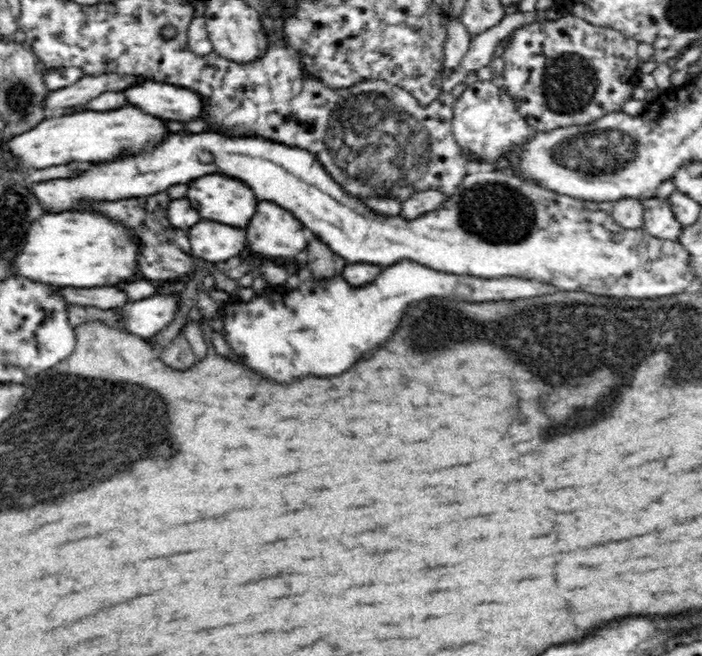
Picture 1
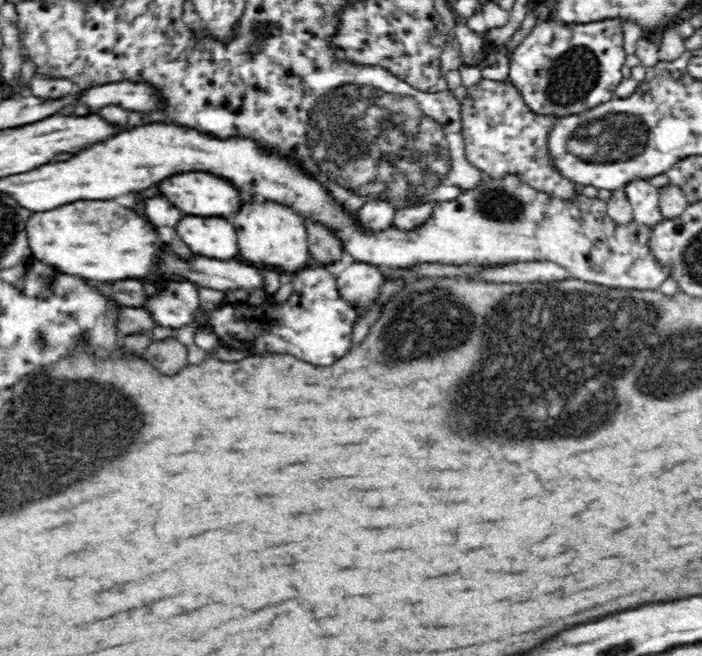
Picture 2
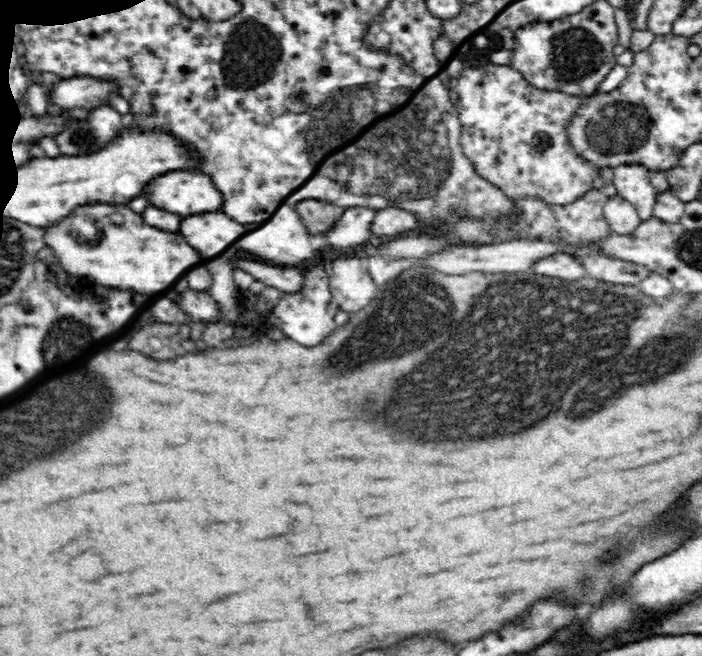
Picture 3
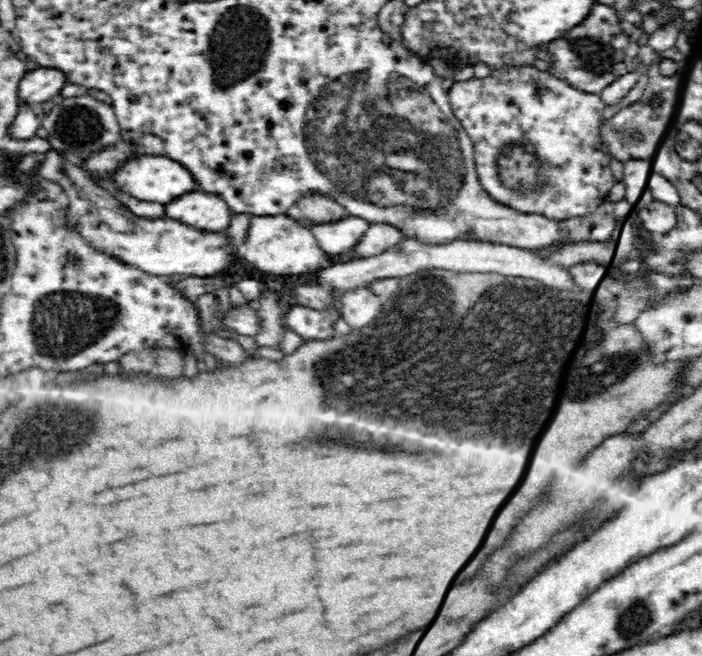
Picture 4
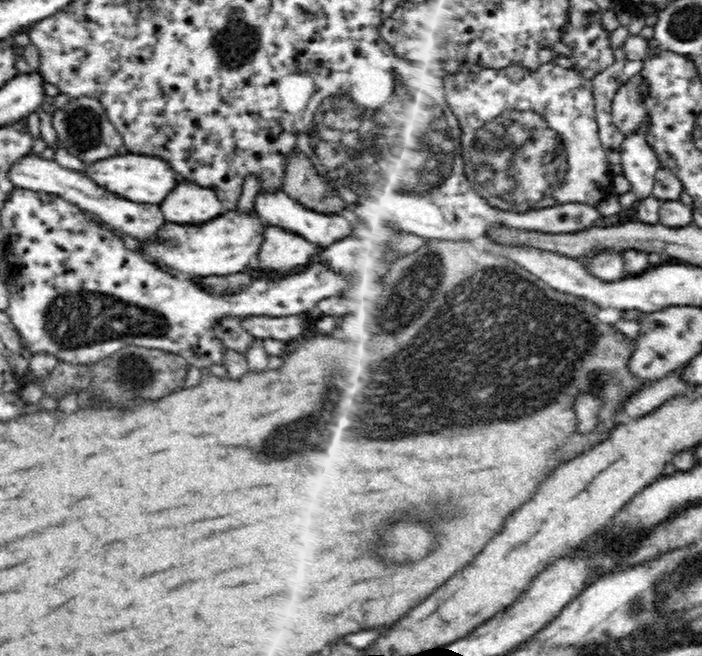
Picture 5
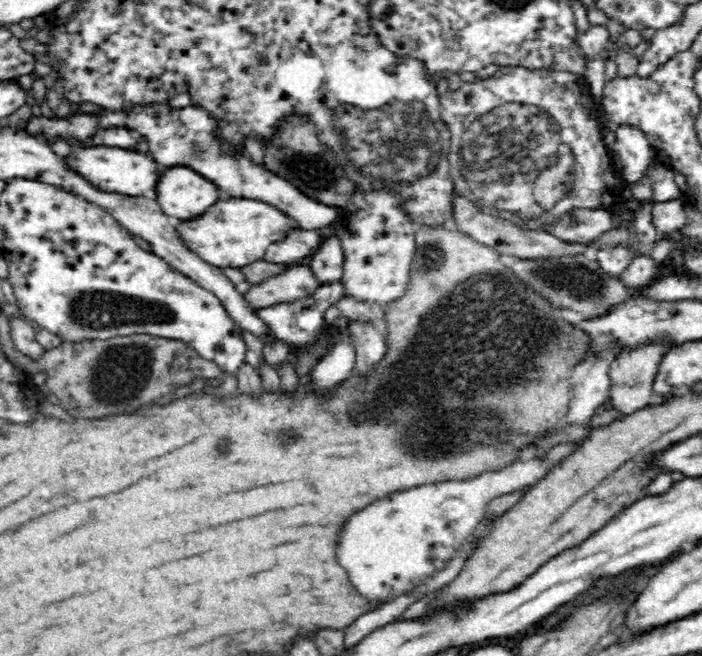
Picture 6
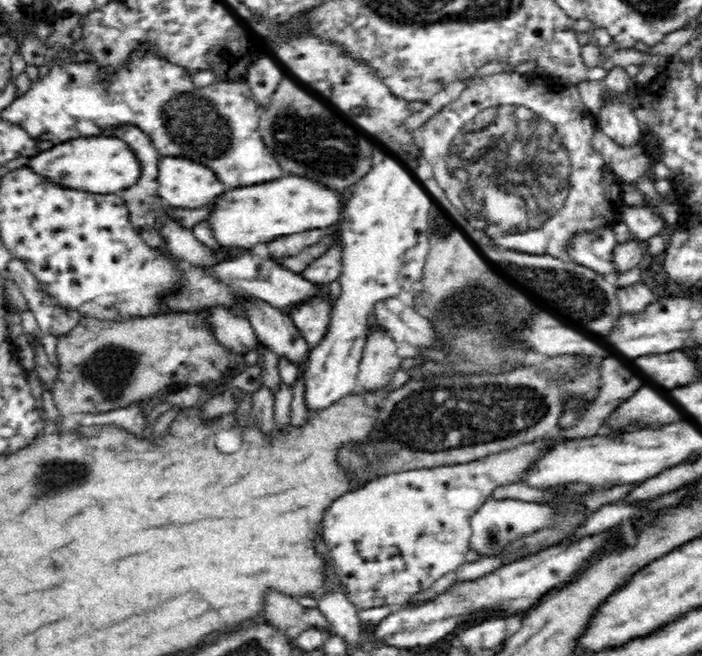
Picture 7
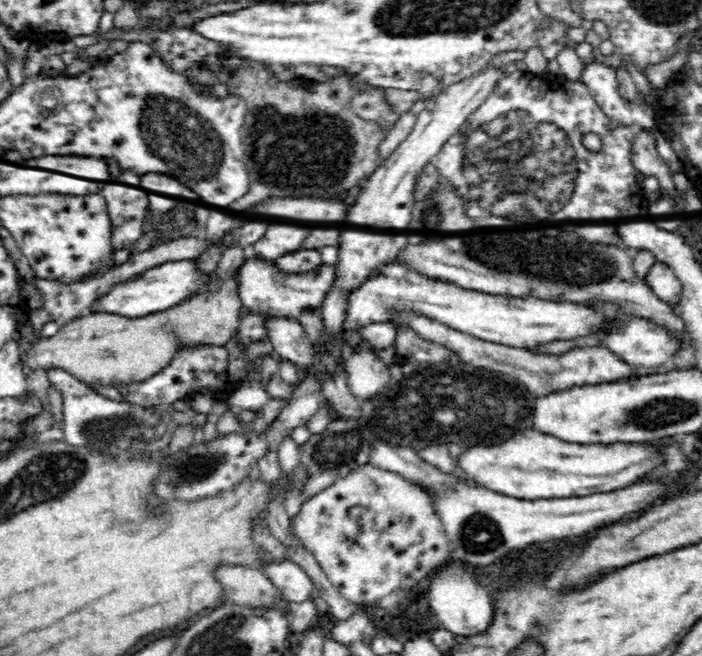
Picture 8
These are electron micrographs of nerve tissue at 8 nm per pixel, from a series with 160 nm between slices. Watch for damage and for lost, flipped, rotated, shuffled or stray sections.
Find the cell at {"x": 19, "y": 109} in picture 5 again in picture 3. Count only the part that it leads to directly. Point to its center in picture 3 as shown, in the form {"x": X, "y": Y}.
{"x": 80, "y": 92}

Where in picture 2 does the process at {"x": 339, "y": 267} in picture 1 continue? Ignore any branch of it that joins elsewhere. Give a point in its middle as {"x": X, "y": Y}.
{"x": 324, "y": 244}

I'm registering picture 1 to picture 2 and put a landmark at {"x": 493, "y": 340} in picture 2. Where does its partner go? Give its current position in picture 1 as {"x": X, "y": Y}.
{"x": 491, "y": 342}

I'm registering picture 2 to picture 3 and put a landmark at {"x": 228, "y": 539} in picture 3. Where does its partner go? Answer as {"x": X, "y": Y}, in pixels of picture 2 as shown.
{"x": 239, "y": 535}

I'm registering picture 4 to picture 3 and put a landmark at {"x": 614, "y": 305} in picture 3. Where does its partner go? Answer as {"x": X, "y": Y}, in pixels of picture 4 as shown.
{"x": 605, "y": 305}

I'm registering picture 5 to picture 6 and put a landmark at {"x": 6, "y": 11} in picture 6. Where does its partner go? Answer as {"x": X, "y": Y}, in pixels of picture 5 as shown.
{"x": 4, "y": 16}

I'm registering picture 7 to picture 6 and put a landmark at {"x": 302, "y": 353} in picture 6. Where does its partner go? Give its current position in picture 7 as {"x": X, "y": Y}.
{"x": 308, "y": 345}

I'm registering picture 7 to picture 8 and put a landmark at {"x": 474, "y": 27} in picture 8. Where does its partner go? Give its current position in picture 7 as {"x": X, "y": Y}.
{"x": 459, "y": 21}

